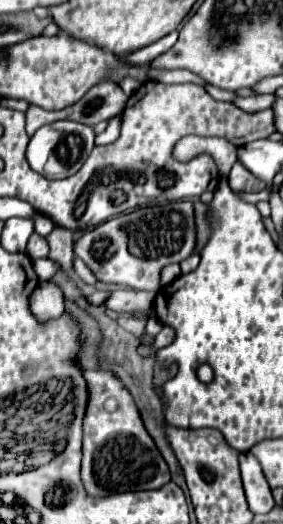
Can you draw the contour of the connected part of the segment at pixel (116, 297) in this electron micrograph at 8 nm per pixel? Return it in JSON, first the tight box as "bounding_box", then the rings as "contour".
{"bounding_box":[104,288,154,315],"contour":[[[120,288],[120,290],[112,292],[112,296],[104,304],[106,304],[106,308],[112,308],[116,312],[133,313],[139,311],[149,315],[152,309],[152,302],[154,302],[154,294],[152,292]]]}

